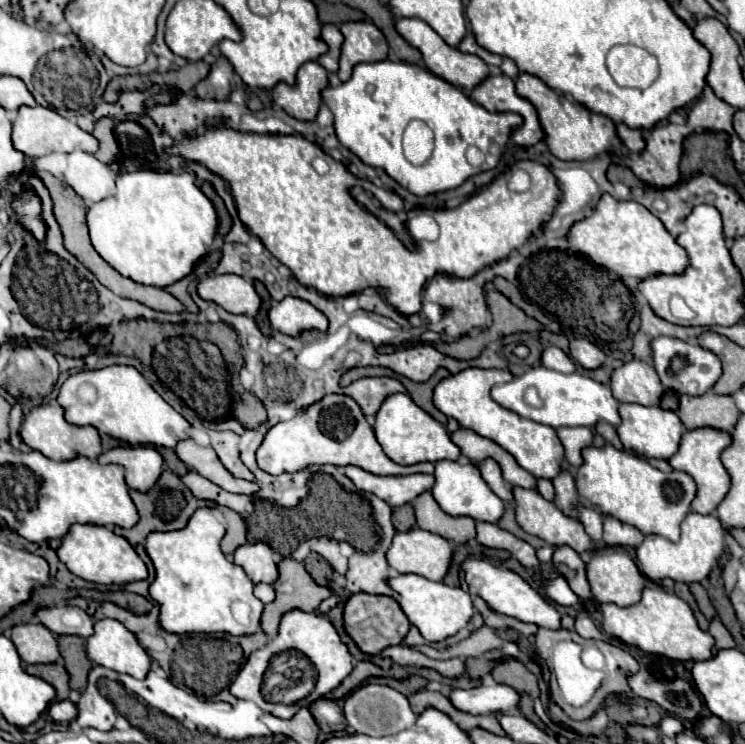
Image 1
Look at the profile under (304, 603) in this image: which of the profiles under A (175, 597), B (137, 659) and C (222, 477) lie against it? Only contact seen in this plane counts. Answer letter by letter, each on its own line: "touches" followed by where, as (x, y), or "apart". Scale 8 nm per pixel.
A: touches (261, 617)
B: apart
C: apart

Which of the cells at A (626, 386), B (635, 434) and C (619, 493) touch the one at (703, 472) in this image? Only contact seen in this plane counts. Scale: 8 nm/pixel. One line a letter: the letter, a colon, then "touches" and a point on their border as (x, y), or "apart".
A: apart
B: touches (678, 445)
C: touches (693, 481)

